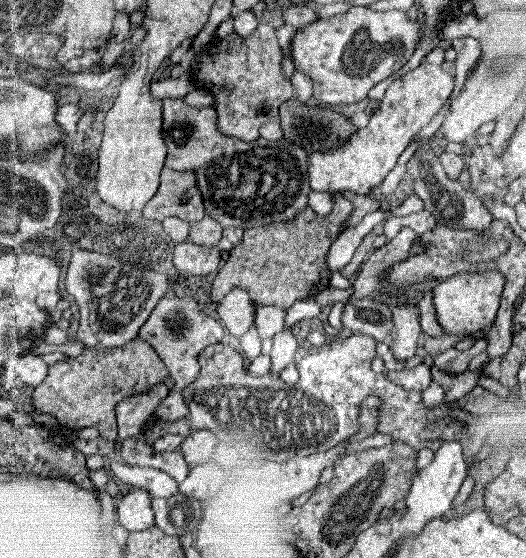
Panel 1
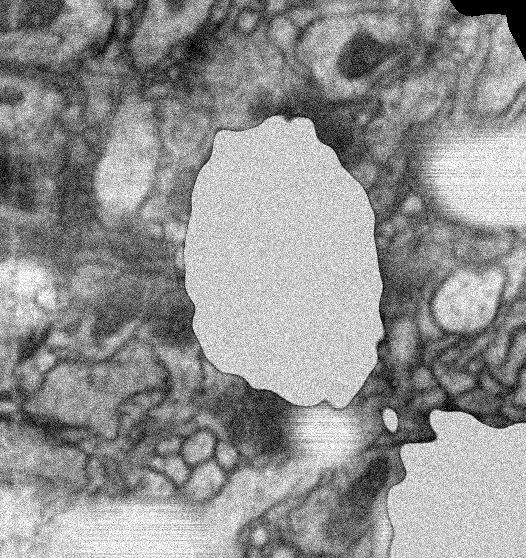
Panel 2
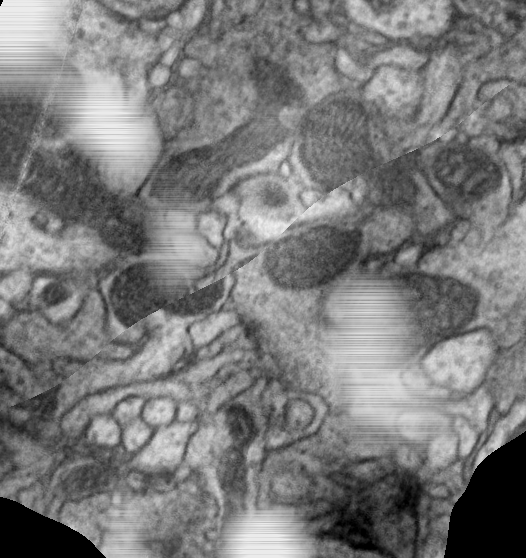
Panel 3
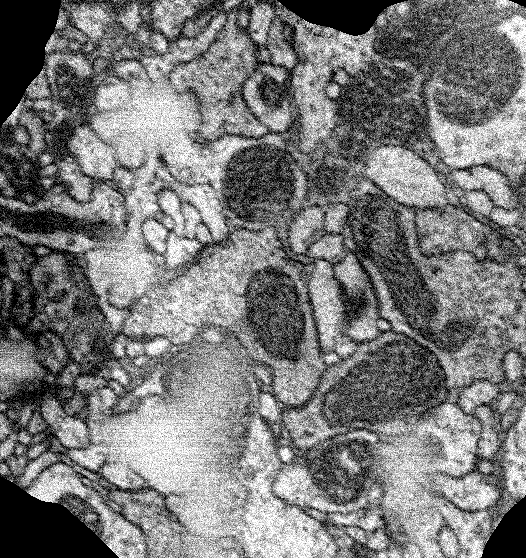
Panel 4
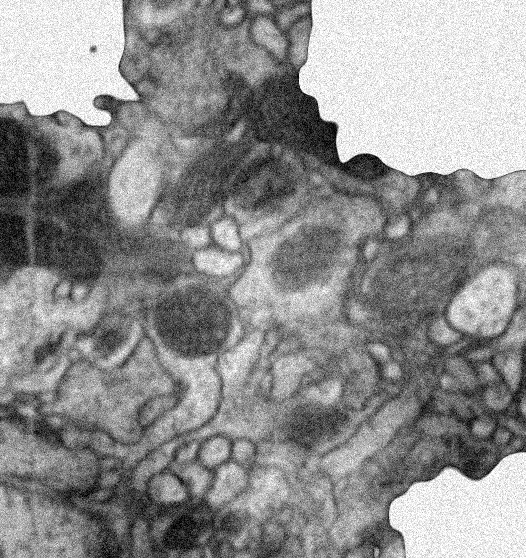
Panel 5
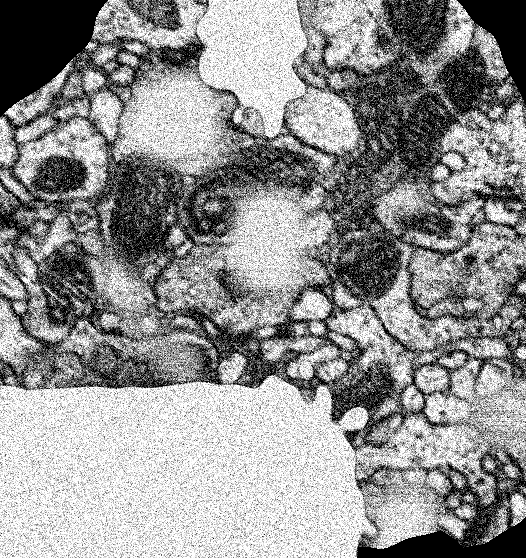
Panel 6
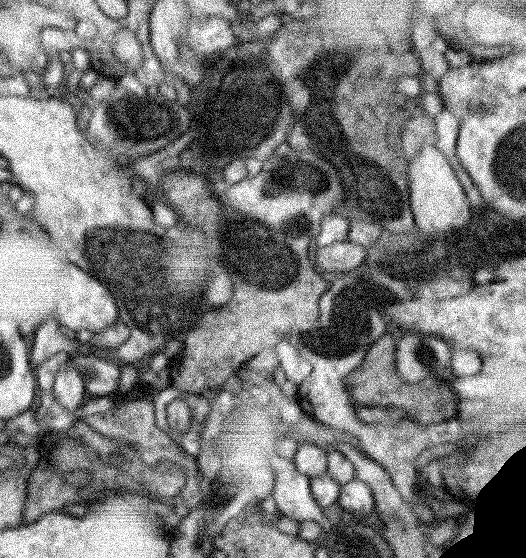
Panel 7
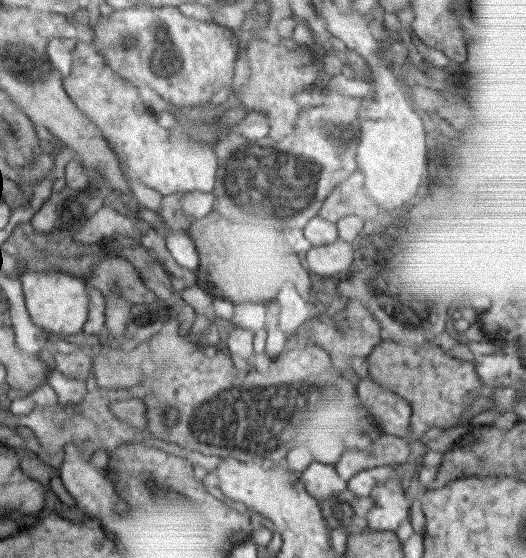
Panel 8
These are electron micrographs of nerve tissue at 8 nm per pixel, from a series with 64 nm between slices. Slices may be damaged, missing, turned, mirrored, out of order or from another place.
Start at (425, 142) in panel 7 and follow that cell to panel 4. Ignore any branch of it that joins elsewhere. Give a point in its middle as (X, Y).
(446, 230)

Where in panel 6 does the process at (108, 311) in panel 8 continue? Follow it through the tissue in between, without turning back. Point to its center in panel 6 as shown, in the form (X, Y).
(417, 444)

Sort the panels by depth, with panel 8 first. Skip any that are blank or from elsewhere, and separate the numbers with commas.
8, 1, 2, 6, 5, 4, 3, 7

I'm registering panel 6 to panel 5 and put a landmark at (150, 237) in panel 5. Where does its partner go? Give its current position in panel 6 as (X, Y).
(349, 172)

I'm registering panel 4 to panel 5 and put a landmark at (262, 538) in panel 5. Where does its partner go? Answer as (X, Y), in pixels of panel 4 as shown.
(32, 163)

